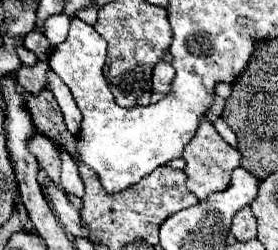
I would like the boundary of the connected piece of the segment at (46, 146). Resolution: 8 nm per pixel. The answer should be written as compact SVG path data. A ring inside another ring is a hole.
M35 132L29 138L29 152L37 158L39 166L47 172L47 176L61 188L61 182L59 182L59 166L61 166L61 160L59 160L55 142L49 140L49 138L45 138L45 136L41 136L39 132Z

